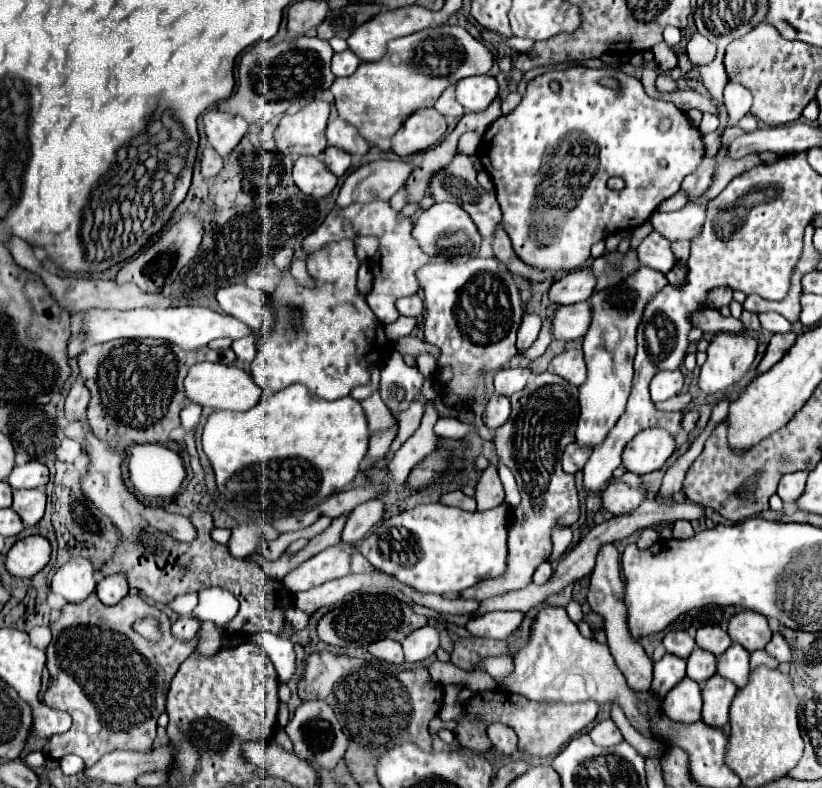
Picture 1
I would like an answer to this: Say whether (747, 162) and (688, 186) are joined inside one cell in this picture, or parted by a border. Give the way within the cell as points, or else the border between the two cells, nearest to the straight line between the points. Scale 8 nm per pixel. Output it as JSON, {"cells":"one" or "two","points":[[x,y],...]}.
{"cells":"two","points":[[696,201],[699,197],[701,197],[701,195],[704,195],[713,184],[714,176],[716,175],[716,168],[718,165],[716,155]]}

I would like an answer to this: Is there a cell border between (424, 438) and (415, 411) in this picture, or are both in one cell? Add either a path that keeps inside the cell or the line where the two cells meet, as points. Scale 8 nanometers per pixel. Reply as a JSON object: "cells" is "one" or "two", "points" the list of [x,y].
{"cells":"two","points":[[395,454],[399,452],[403,443],[420,427],[426,406]]}

